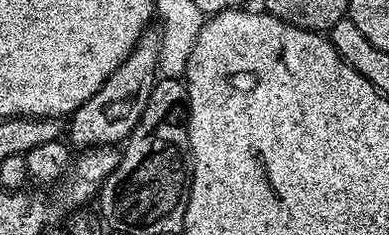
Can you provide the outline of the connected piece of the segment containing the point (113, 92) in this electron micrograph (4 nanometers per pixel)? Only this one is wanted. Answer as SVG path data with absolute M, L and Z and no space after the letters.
M147 27L134 47L128 59L108 75L104 87L71 113L68 118L68 141L75 150L101 149L118 147L125 142L136 123L144 115L144 107L148 107L148 99L152 95L152 87L159 76L158 60L160 59L161 34L157 28Z

